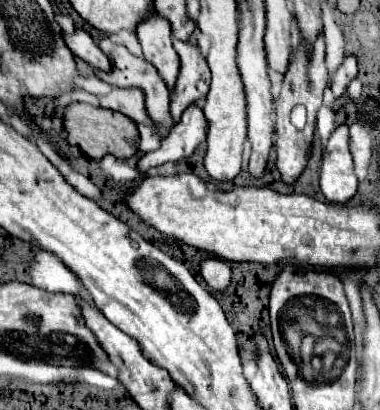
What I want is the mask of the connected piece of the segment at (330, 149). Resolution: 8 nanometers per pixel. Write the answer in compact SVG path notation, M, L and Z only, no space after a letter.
M340 124L328 138L322 166L320 166L320 188L328 202L344 204L356 194L356 174L354 162L348 148L348 126Z

